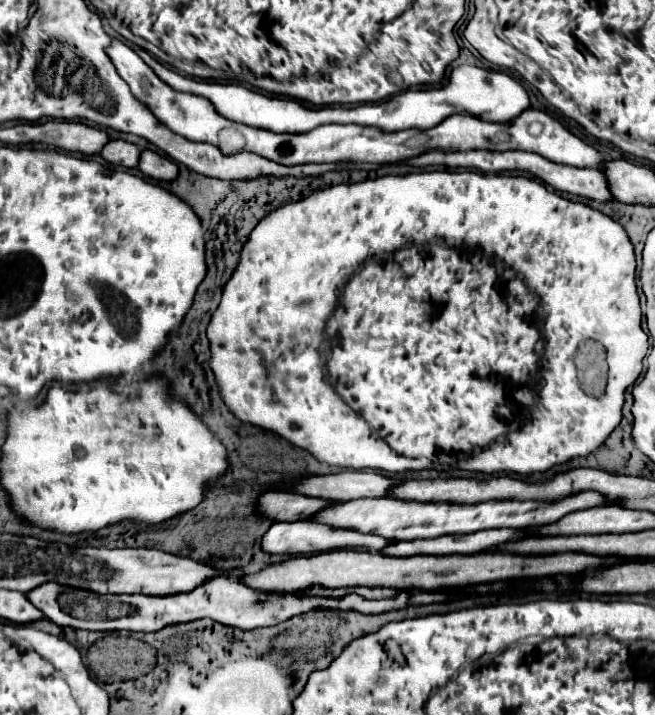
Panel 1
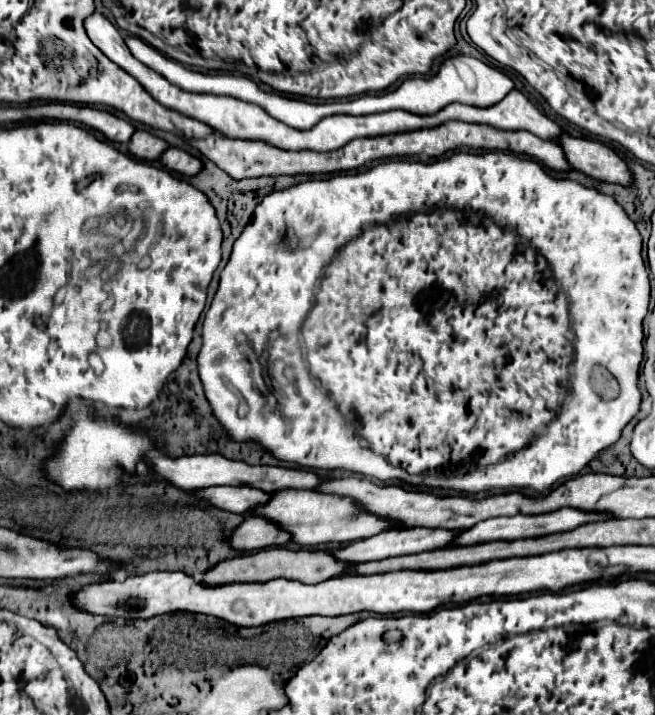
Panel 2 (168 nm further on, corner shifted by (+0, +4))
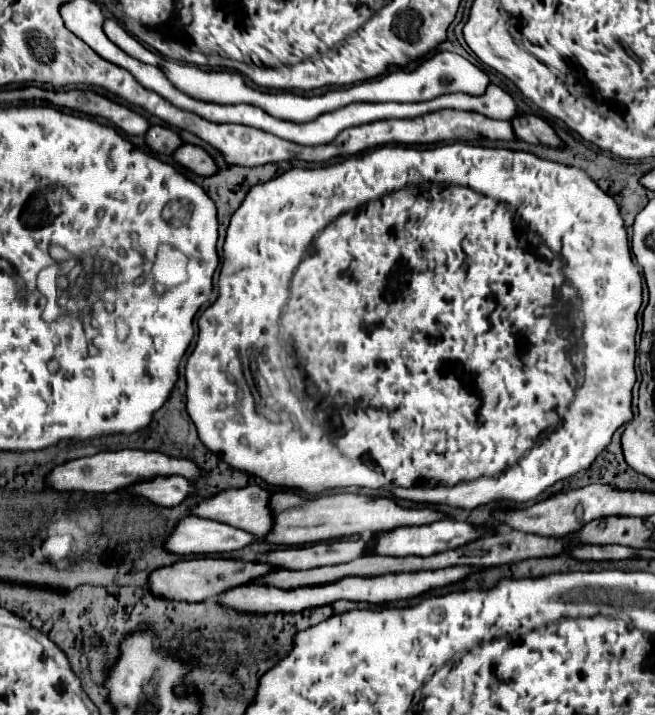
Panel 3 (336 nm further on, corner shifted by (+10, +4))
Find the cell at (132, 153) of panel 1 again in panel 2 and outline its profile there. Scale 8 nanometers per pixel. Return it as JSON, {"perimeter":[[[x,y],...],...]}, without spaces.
{"perimeter":[[[134,132],[130,142],[128,142],[128,152],[136,158],[136,160],[146,160],[146,162],[154,162],[160,158],[160,154],[168,148],[166,142],[162,142],[160,138],[148,134],[148,132]]]}

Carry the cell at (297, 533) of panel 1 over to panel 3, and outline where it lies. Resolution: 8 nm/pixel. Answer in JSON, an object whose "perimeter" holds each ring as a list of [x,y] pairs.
{"perimeter":[[[188,516],[178,520],[174,530],[164,540],[164,550],[172,554],[220,554],[240,550],[256,538],[240,528]]]}

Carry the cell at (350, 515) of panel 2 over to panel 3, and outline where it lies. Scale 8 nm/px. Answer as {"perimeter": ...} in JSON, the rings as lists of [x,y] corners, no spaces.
{"perimeter":[[[250,484],[246,488],[228,488],[228,490],[220,490],[214,496],[208,496],[204,500],[200,500],[198,504],[194,504],[190,508],[190,514],[198,516],[198,518],[210,518],[210,520],[220,520],[224,524],[230,524],[234,528],[246,530],[250,534],[254,534],[256,538],[262,538],[268,534],[268,530],[272,528],[272,514],[268,510],[268,502],[270,502],[270,492],[262,490],[256,484]]]}

